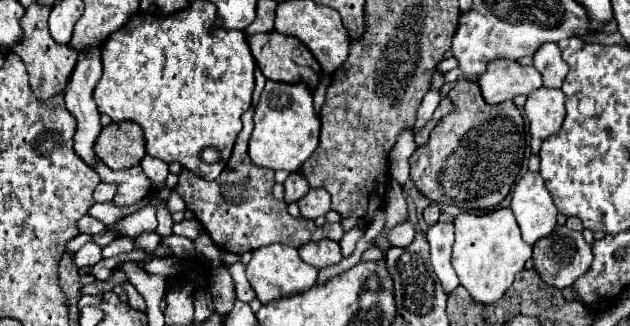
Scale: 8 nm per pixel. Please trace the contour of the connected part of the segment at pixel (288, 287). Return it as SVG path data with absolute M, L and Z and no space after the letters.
M279 243L257 249L247 265L247 279L261 303L269 303L269 301L275 301L275 299L281 299L299 291L307 291L317 283L317 275L319 271L307 265L305 261L301 261L295 247L279 245Z

